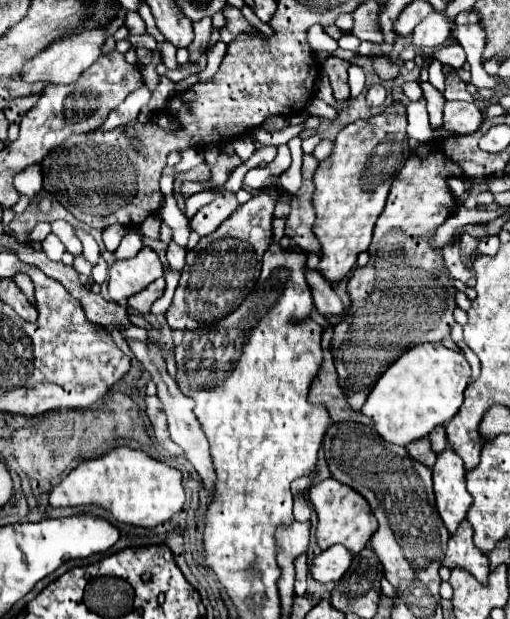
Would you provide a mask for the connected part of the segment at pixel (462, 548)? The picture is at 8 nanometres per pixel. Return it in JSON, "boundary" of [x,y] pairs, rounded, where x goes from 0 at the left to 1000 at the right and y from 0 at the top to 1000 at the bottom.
{"boundary":[[[902,843],[890,866],[878,872],[878,889],[867,905],[867,914],[875,918],[910,918],[918,921],[933,937],[953,940],[957,934],[957,901],[933,889],[925,876],[925,850],[918,843]]]}

